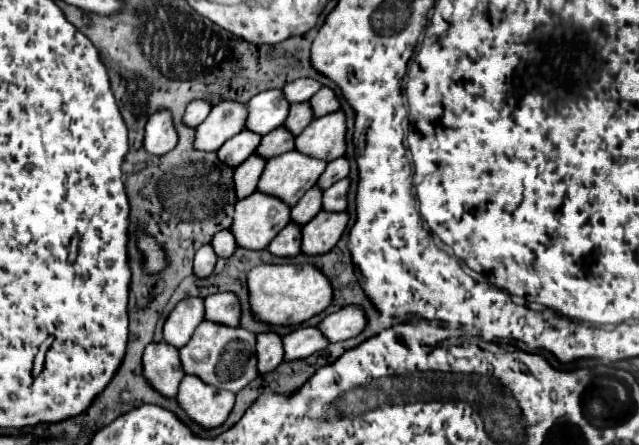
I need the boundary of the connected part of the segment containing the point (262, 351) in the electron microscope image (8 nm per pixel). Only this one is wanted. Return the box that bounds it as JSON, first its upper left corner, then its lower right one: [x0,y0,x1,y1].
[256,332,284,374]

